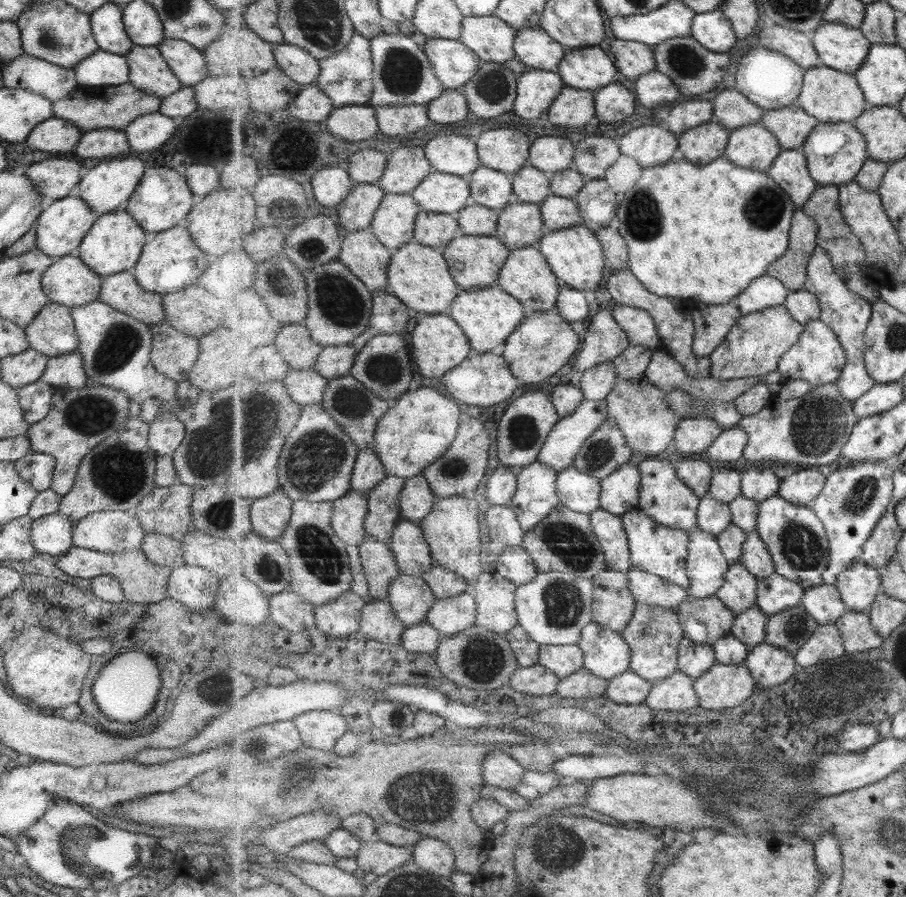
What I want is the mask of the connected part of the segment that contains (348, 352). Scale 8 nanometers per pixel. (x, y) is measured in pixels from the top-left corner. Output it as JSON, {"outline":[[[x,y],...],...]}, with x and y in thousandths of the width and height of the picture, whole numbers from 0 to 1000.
{"outline":[[[389,384],[358,387],[347,410],[363,425],[387,418],[395,394]]]}

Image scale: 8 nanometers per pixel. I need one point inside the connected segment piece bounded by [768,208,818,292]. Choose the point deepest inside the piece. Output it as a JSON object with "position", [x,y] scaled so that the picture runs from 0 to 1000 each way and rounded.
{"position":[873,299]}

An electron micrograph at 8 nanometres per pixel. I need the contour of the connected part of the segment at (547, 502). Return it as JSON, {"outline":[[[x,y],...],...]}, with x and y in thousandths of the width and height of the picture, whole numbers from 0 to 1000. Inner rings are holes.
{"outline":[[[594,514],[572,523],[572,547],[558,563],[571,572],[581,593],[594,588],[619,562],[616,528],[607,518]]]}

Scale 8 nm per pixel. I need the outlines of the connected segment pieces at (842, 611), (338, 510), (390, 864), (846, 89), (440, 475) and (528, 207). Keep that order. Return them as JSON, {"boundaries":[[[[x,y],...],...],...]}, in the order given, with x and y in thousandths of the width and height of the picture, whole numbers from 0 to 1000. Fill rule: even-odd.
{"boundaries":[[[[918,651],[890,656],[884,673],[905,697],[923,696],[937,681],[929,661]]],[[[387,545],[377,556],[369,561],[366,585],[374,600],[384,608],[398,609],[405,601],[404,579],[406,556]]],[[[402,938],[393,954],[393,962],[402,973],[425,975],[457,960],[457,944],[440,943],[428,939]]],[[[913,72],[893,76],[887,79],[887,97],[879,115],[889,125],[903,132],[906,137],[940,137],[960,118],[953,99],[948,96],[947,86]]],[[[513,462],[498,499],[465,528],[475,536],[475,543],[479,545],[483,555],[519,552],[529,542],[529,537],[533,535],[538,526],[535,520],[540,520],[540,499],[542,499],[542,486],[538,484],[533,470]]],[[[568,226],[560,229],[552,237],[547,263],[563,279],[572,276],[595,276],[599,259],[598,232],[593,226]]]]}

